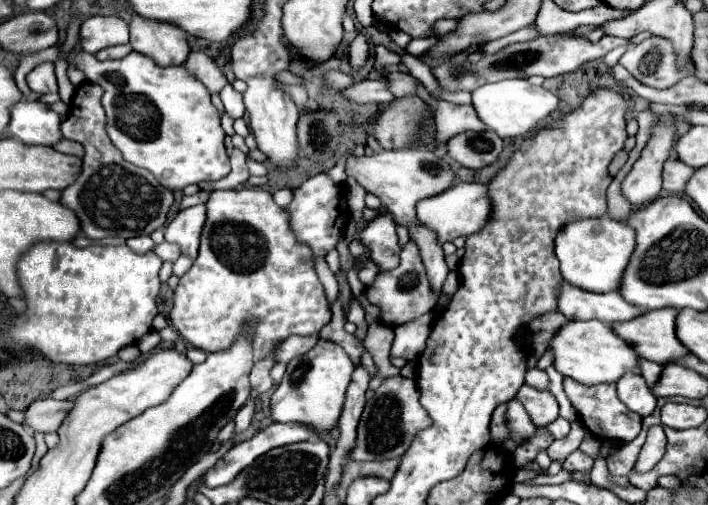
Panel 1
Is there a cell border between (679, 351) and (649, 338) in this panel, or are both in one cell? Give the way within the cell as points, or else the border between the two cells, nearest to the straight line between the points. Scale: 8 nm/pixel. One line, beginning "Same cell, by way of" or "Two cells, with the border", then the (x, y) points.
Same cell, by way of (664, 341)

